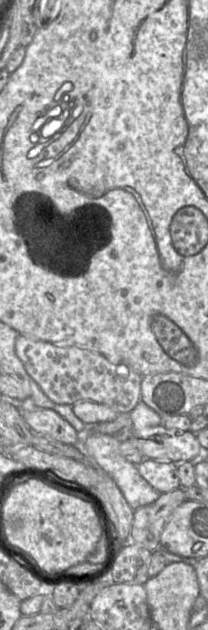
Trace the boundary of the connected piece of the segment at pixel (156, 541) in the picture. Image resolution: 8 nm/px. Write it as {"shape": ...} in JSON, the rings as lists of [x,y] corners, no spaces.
{"shape":[[[185,489],[161,494],[150,505],[134,511],[130,541],[153,552],[160,547],[162,531],[173,512],[187,500]]]}

